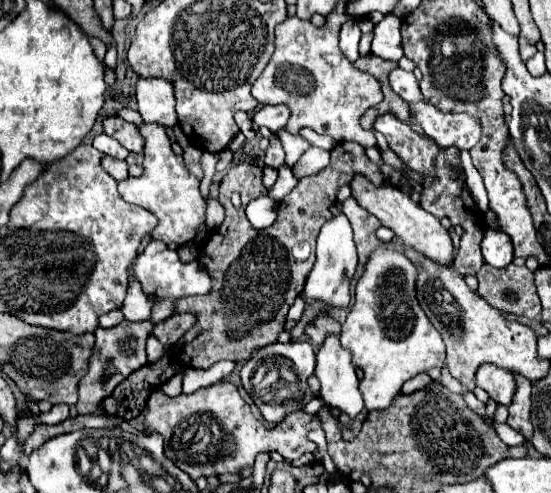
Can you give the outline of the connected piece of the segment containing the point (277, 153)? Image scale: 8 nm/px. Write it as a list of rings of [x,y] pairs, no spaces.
[[[261,128],[259,132],[261,132],[263,138],[269,140],[269,148],[267,148],[267,152],[263,154],[263,162],[269,164],[271,168],[279,168],[279,166],[283,164],[283,160],[285,160],[283,148],[281,148],[281,144],[279,144],[279,138],[275,136],[275,132],[271,132],[271,130],[267,130],[267,128]]]

